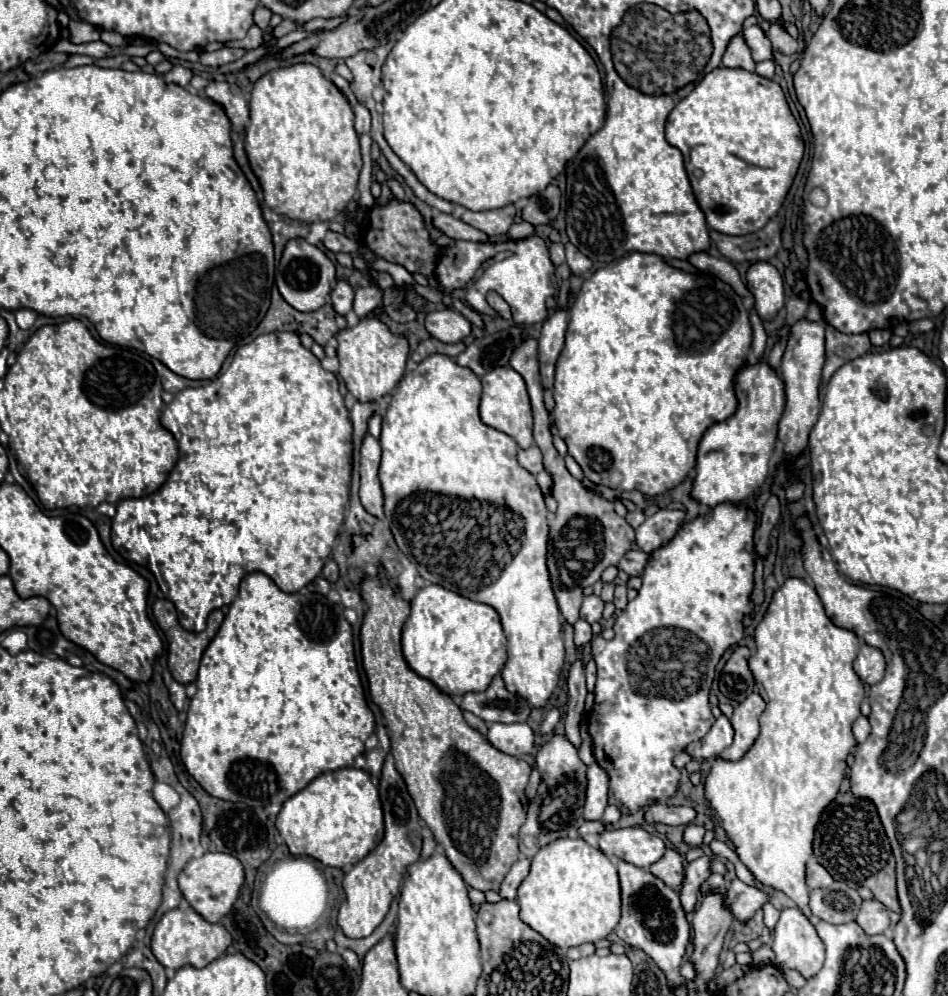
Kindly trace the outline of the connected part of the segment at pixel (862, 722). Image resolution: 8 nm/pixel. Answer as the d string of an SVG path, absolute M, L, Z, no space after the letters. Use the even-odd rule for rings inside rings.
M860 716L860 718L854 722L852 730L854 730L856 740L858 740L858 742L864 742L864 740L868 738L868 734L870 734L870 724L868 724L868 718L866 718L866 716Z

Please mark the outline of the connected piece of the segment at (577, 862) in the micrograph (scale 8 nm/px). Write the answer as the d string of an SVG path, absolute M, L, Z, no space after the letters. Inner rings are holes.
M558 838L536 852L530 874L518 888L520 918L554 946L568 950L606 938L620 918L620 884L616 866L582 838Z

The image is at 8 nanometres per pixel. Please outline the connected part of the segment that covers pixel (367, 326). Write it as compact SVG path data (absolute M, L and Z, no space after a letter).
M376 316L360 318L356 326L340 330L336 334L336 340L338 340L338 360L340 360L338 374L344 378L346 388L360 402L378 400L384 394L390 394L406 372L406 360L410 352L406 336L392 334L390 328L384 322L380 322Z

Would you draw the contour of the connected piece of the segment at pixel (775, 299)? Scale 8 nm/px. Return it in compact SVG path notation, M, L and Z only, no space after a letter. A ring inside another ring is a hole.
M756 262L748 268L746 278L758 316L762 320L772 320L784 306L784 282L780 272L768 262Z

